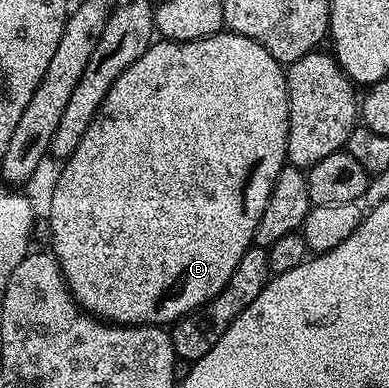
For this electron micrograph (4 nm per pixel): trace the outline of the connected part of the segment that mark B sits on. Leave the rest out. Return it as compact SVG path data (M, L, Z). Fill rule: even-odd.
M220 32L211 34L207 38L199 38L195 42L168 42L166 40L156 40L151 47L146 50L141 57L133 60L117 80L113 80L113 88L105 96L105 100L99 105L99 110L95 113L95 119L89 124L85 136L81 136L81 144L77 144L74 152L62 163L63 171L59 174L59 179L55 182L55 187L51 190L51 246L55 261L58 262L60 270L63 271L63 279L67 281L67 288L72 298L79 303L86 313L102 320L107 324L116 326L161 326L174 324L180 318L204 306L210 298L217 296L229 284L229 276L241 264L241 256L253 245L255 240L255 229L261 220L261 212L265 212L265 204L273 192L273 184L277 176L282 172L283 167L288 165L287 161L287 129L289 128L289 104L287 103L287 75L284 67L276 60L272 54L261 44L249 40L240 34L230 32Z

